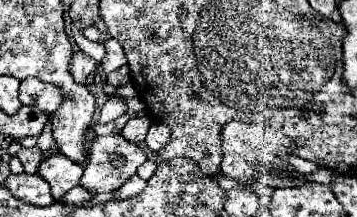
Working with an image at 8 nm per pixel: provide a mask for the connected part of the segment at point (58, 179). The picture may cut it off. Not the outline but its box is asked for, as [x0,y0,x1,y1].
[38,155,82,201]

